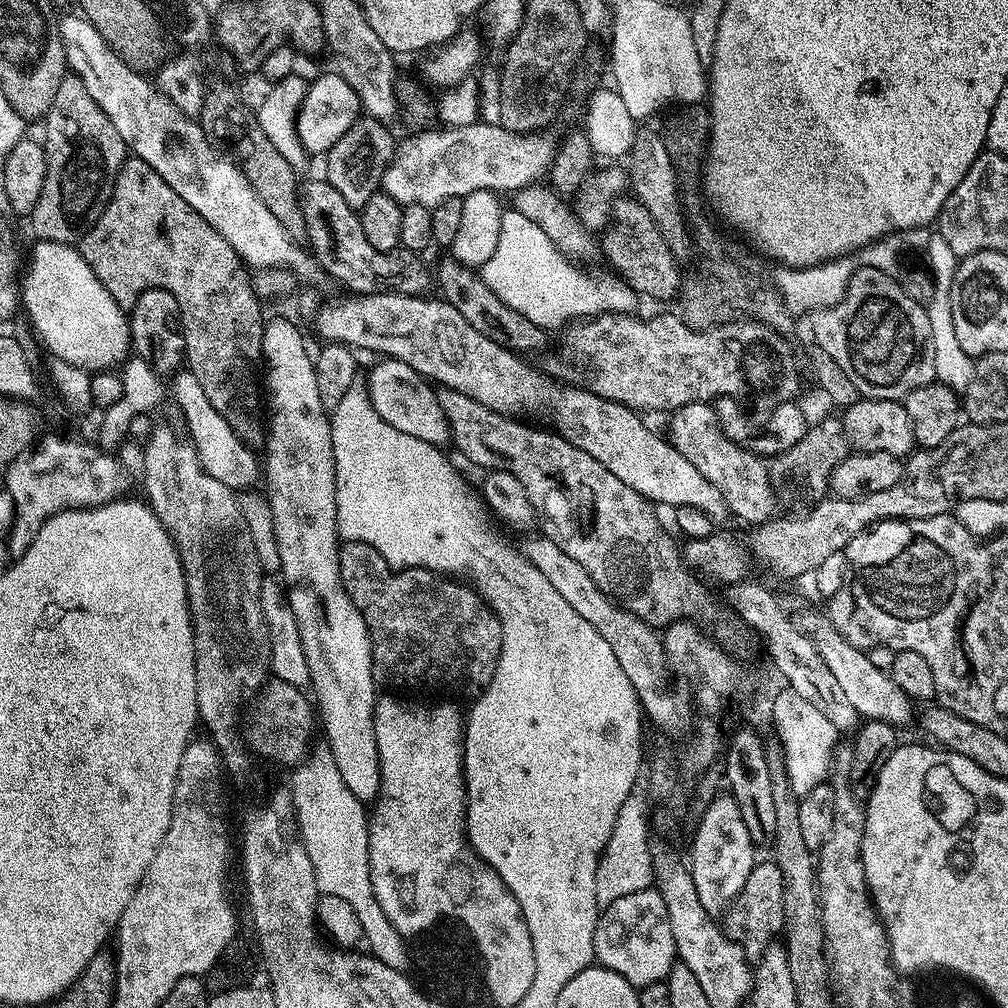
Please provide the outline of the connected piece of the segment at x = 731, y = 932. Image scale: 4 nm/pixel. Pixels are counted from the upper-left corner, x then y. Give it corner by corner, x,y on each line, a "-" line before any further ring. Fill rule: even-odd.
761,859
750,870
750,878
746,878
746,886
728,906
722,928
727,937
736,941
744,948
749,958
760,958
765,949
771,948
776,935
783,933
786,928
784,919
784,879
782,870
775,859

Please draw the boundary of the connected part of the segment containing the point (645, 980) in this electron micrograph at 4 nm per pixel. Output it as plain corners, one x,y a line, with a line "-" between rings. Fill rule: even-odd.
659,887
626,894
626,898
618,898
609,908
603,909
594,930
594,950
595,959
603,967
622,974
622,978
626,978
637,990
647,984
667,981
678,957
666,903

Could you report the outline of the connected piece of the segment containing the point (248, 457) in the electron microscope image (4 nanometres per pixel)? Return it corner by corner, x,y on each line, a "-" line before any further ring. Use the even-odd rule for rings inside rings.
184,370
173,377
172,392
177,404
182,408
182,414
186,420
186,429
189,439
195,446
199,461
203,469
212,478
218,479
223,485
235,492
242,492
242,489
250,487
260,478
260,464
253,449
246,448
230,424
210,405
206,392
199,386
198,380
192,372

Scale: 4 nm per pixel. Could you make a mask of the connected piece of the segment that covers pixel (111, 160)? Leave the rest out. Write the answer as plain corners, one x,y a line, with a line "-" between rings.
71,74
65,75
58,86
43,124
46,182
38,206
30,213
32,232
37,241
75,245
106,210
116,175
126,159
126,145
110,118
86,94
86,86

